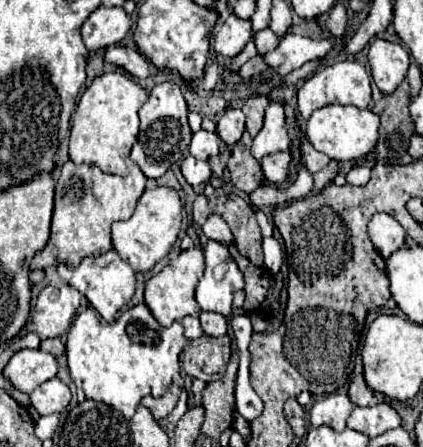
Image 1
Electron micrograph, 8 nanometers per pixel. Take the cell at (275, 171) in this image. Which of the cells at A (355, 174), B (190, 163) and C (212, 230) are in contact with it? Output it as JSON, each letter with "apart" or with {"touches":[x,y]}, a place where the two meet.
{"A":"apart","B":"apart","C":"apart"}

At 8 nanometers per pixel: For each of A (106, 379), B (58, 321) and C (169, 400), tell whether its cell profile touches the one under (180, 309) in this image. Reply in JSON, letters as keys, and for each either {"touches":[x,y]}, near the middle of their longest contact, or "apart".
{"A":{"touches":[156,319]},"B":"apart","C":"apart"}

